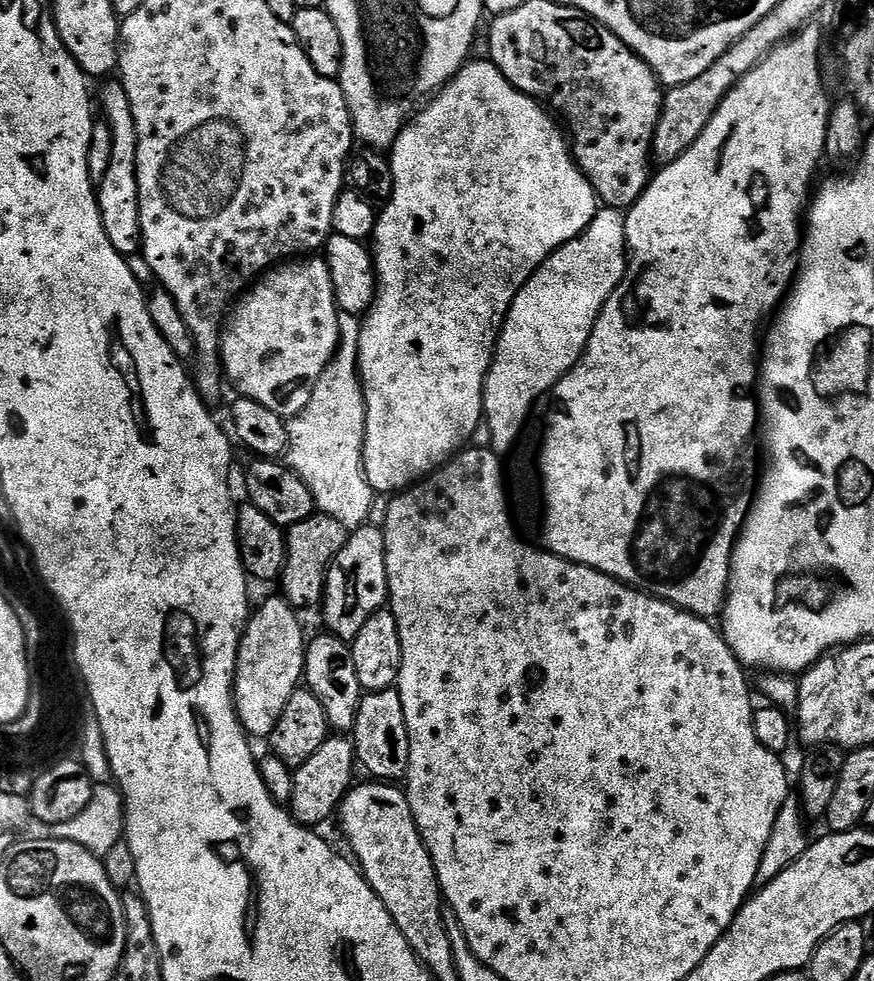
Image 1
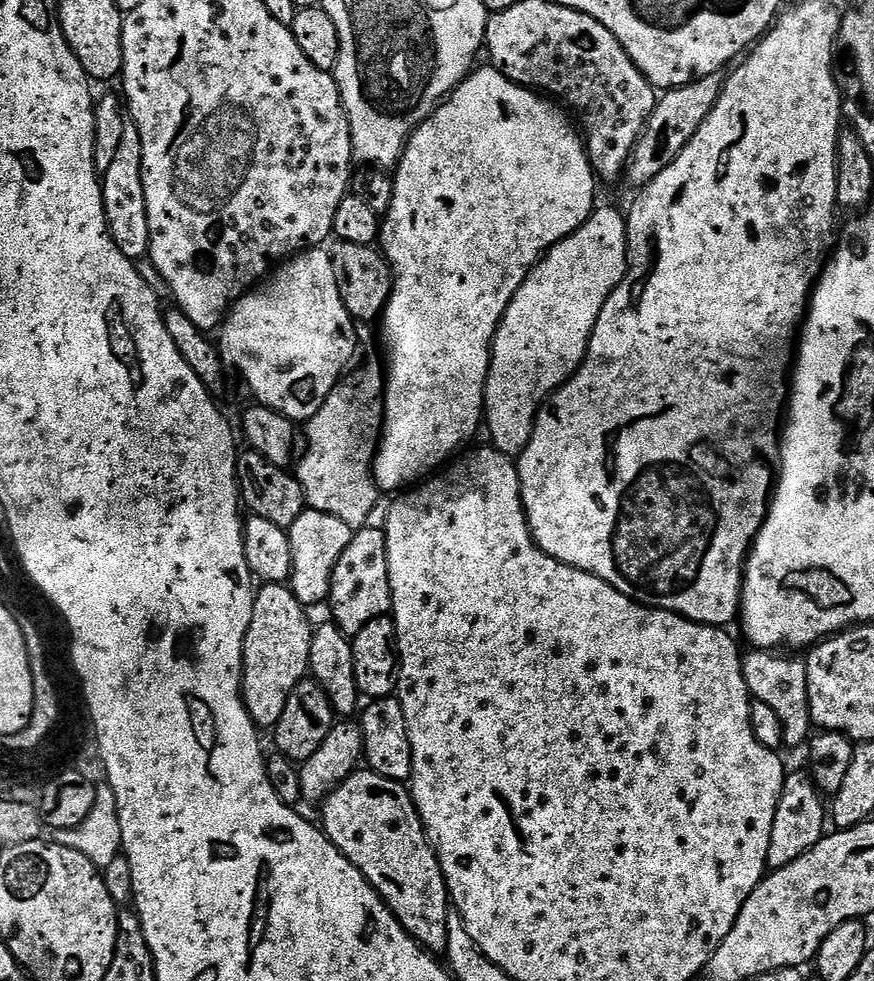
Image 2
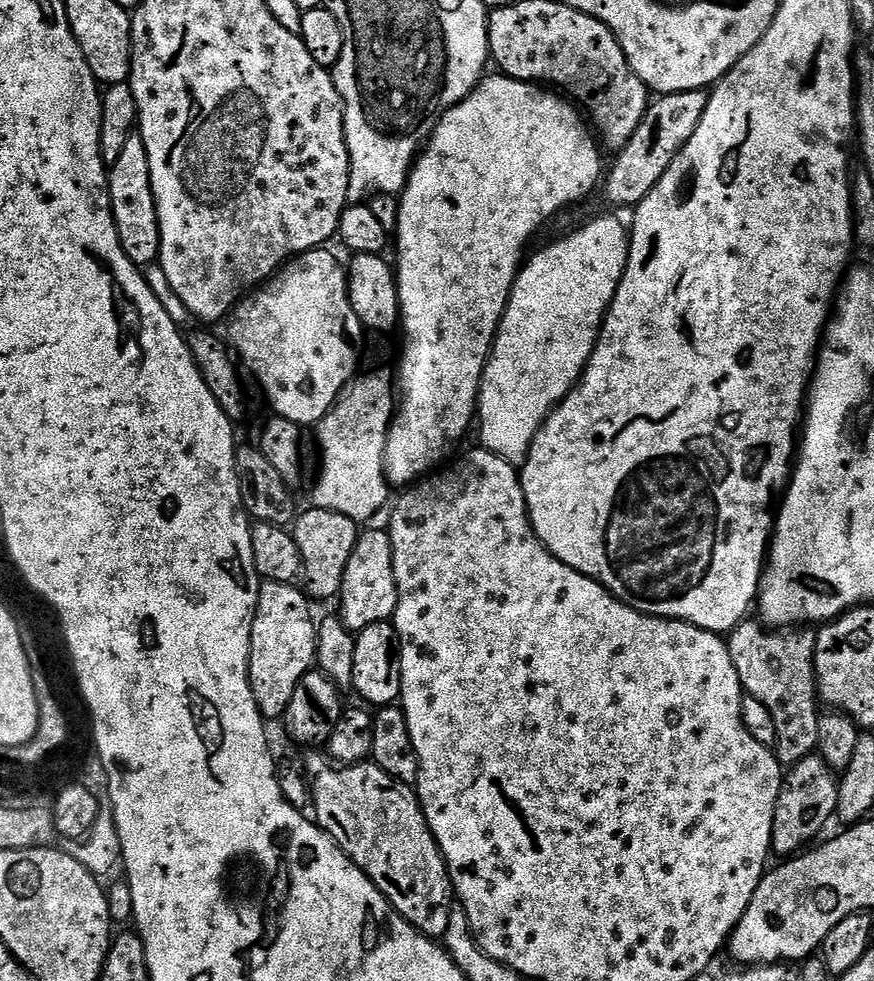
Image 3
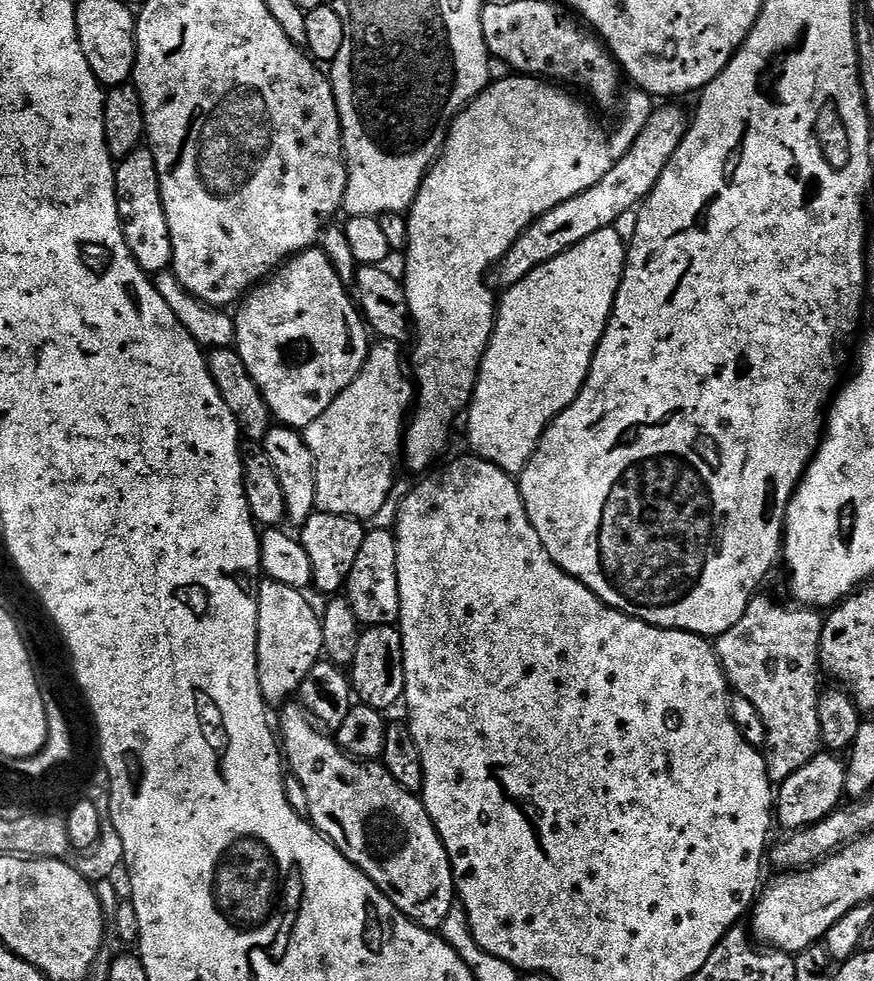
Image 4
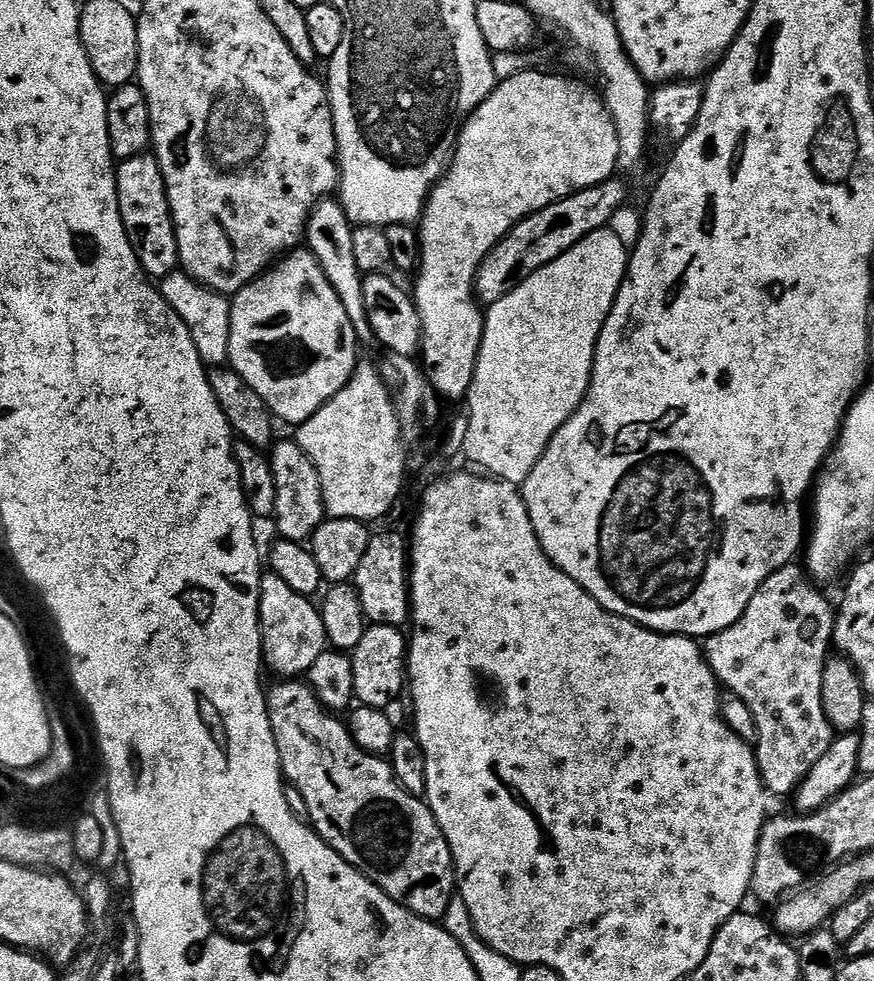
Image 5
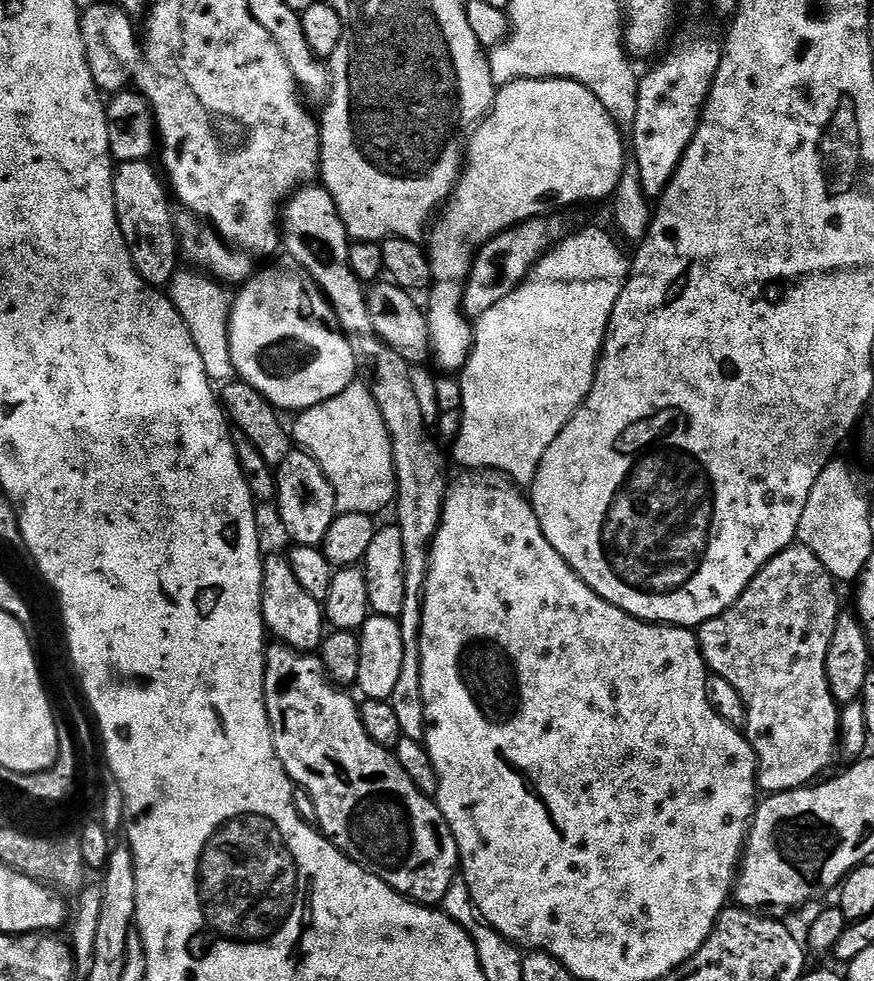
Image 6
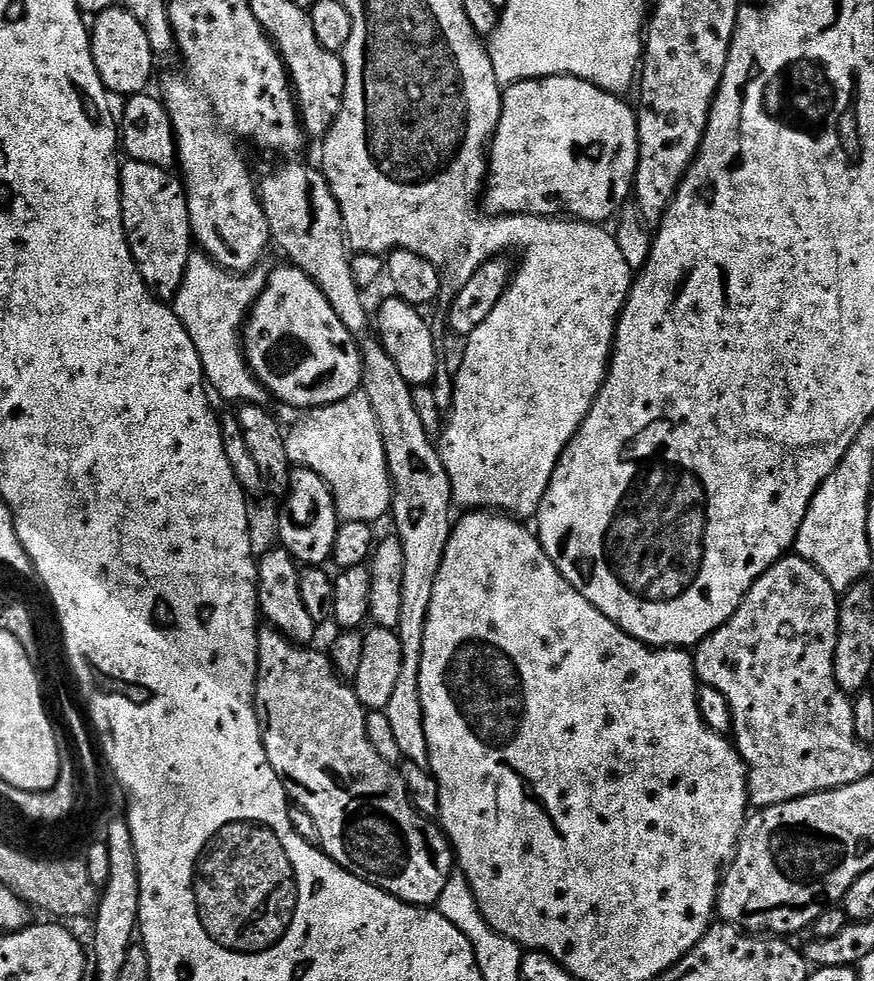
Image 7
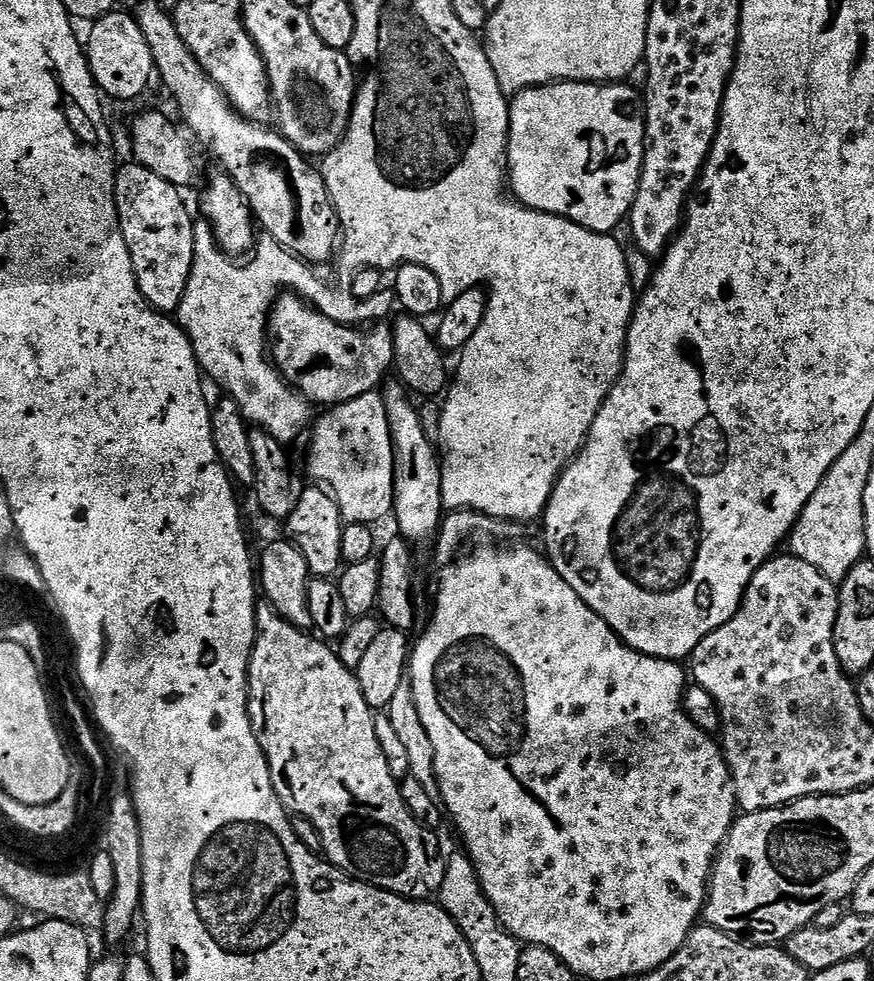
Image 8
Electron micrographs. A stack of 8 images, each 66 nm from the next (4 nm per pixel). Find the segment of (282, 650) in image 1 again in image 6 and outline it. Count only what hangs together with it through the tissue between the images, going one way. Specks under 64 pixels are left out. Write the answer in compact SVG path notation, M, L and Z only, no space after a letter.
M269 555L264 561L262 614L264 627L270 633L271 639L273 636L274 639L281 640L276 642L296 654L315 653L326 635L326 621L321 605L298 586L291 565L285 557L283 560L280 556Z

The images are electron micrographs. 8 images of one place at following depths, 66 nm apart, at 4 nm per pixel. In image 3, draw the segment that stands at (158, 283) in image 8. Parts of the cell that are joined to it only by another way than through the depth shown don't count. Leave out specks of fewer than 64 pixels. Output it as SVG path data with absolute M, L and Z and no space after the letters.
M140 135L126 138L126 146L122 154L118 154L118 162L108 168L108 193L112 217L122 242L122 250L126 250L126 258L138 266L157 263L160 258L160 227L154 190L150 186L150 158Z

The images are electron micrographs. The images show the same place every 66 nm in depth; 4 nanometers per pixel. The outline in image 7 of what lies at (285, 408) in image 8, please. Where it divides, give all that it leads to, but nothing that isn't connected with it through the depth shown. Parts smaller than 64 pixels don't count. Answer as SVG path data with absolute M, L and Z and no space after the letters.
M193 251L186 266L184 281L174 301L178 318L186 326L186 334L190 334L194 350L198 350L205 381L210 385L211 391L215 395L217 392L224 400L263 405L264 399L269 399L270 396L268 389L248 367L242 347L242 329L248 313L252 311L252 305L268 281L268 272L262 269L263 267L257 266L247 274L225 272L206 253Z

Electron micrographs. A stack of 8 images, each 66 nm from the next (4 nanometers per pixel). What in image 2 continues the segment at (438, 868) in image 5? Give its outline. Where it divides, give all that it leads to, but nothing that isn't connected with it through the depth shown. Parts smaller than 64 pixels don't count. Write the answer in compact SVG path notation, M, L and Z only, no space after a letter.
M357 770L346 777L337 788L323 801L324 824L322 831L333 846L353 864L363 876L372 883L372 888L384 899L384 904L396 915L421 948L433 953L447 953L448 913L450 897L436 851L428 840L428 829L420 820L411 791L401 781L382 778L371 770Z

